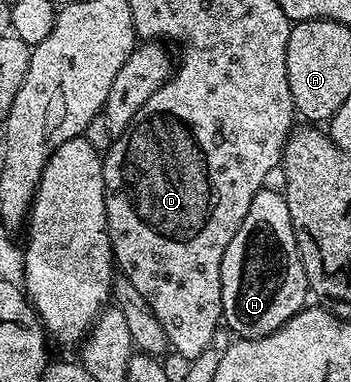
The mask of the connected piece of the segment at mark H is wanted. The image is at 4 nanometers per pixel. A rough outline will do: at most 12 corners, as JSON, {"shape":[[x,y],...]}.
{"shape":[[260,188],[221,263],[224,327],[270,336],[311,296],[285,197]]}

